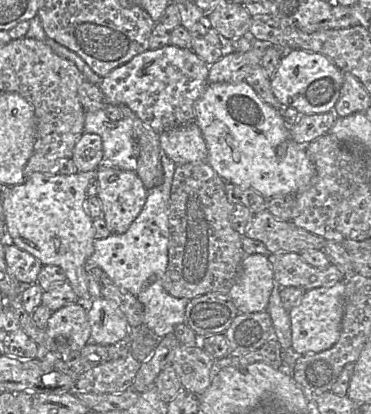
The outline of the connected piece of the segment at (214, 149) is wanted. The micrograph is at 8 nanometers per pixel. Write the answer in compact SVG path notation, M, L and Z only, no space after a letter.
M245 81L239 83L209 83L195 105L195 122L201 130L207 146L208 154L206 162L226 183L233 183L242 188L250 188L261 194L266 199L270 199L275 196L296 194L297 192L305 189L315 175L315 167L307 156L304 146L299 145L292 139L290 127L287 126L282 114L282 111L284 109L285 107L283 107L283 109L279 111L264 102L257 95L255 90Z

